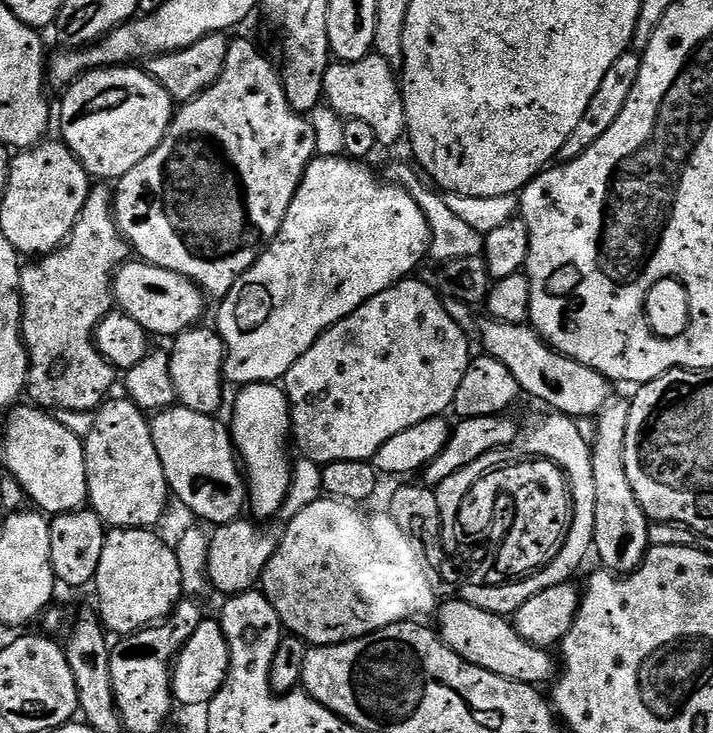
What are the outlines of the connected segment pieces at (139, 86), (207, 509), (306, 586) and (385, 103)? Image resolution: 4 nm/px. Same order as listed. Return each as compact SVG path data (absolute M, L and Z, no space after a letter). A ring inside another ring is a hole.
M140 66L94 68L63 93L59 139L82 162L89 177L100 182L118 182L130 174L160 145L172 125L172 96L143 67L136 67Z
M173 406L157 412L151 417L152 437L158 450L158 458L162 458L162 470L166 474L169 493L176 496L200 520L209 520L212 526L229 524L232 520L241 519L246 508L246 480L242 475L238 455L233 447L229 425L216 416L198 414L198 410Z
M321 498L310 502L306 510L287 521L288 529L283 529L278 550L264 568L264 597L270 606L274 606L281 625L308 646L327 646L356 640L405 619L404 599L386 579L384 562L376 550L368 520L356 512L359 511L343 500Z
M370 55L358 62L329 63L324 79L324 100L329 108L349 120L367 122L374 130L377 145L396 144L408 131L406 106L397 69L386 58Z

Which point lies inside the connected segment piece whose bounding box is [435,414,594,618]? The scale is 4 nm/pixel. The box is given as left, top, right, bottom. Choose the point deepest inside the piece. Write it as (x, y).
(558, 437)

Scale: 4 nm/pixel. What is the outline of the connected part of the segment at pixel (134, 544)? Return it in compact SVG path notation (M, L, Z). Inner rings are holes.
M113 528L104 537L102 558L98 562L94 589L96 588L96 600L100 603L100 608L98 607L100 623L109 633L117 632L117 637L130 636L133 632L140 632L152 624L159 624L170 615L184 596L182 569L178 567L176 549L154 533L155 531L146 528Z

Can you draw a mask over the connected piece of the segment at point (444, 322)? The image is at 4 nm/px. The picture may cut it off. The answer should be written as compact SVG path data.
M416 279L400 280L394 286L382 290L382 294L374 294L365 304L358 306L358 310L342 318L333 328L326 329L316 339L314 346L310 346L310 350L306 350L306 354L302 354L302 358L298 358L294 366L290 366L290 370L283 378L282 387L288 396L291 408L291 435L294 437L294 444L296 440L297 446L300 447L301 457L313 460L315 464L321 466L330 462L371 461L382 445L390 442L390 438L394 438L394 434L402 434L402 430L410 430L410 426L418 426L418 422L426 422L435 416L444 416L447 408L449 411L455 405L458 386L462 386L462 378L470 363L470 355L468 356L470 338L460 329L458 322L454 322L454 318L446 314L441 293L439 291L436 293L430 285Z

